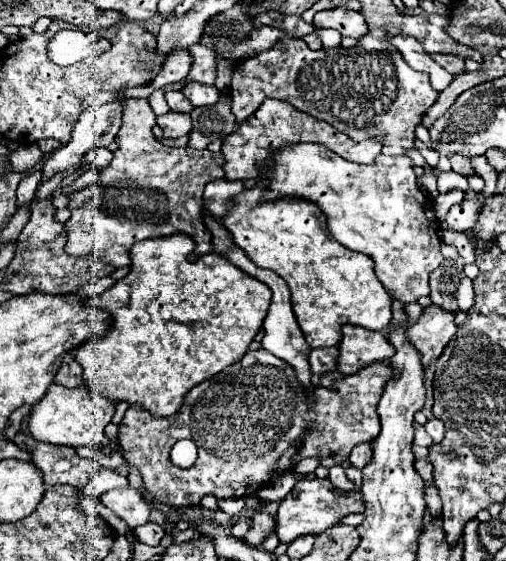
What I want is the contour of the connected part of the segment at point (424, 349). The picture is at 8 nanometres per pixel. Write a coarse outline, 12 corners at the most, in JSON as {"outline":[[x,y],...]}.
{"outline":[[433,304],[407,336],[421,362],[439,358],[455,332],[455,314]]}

